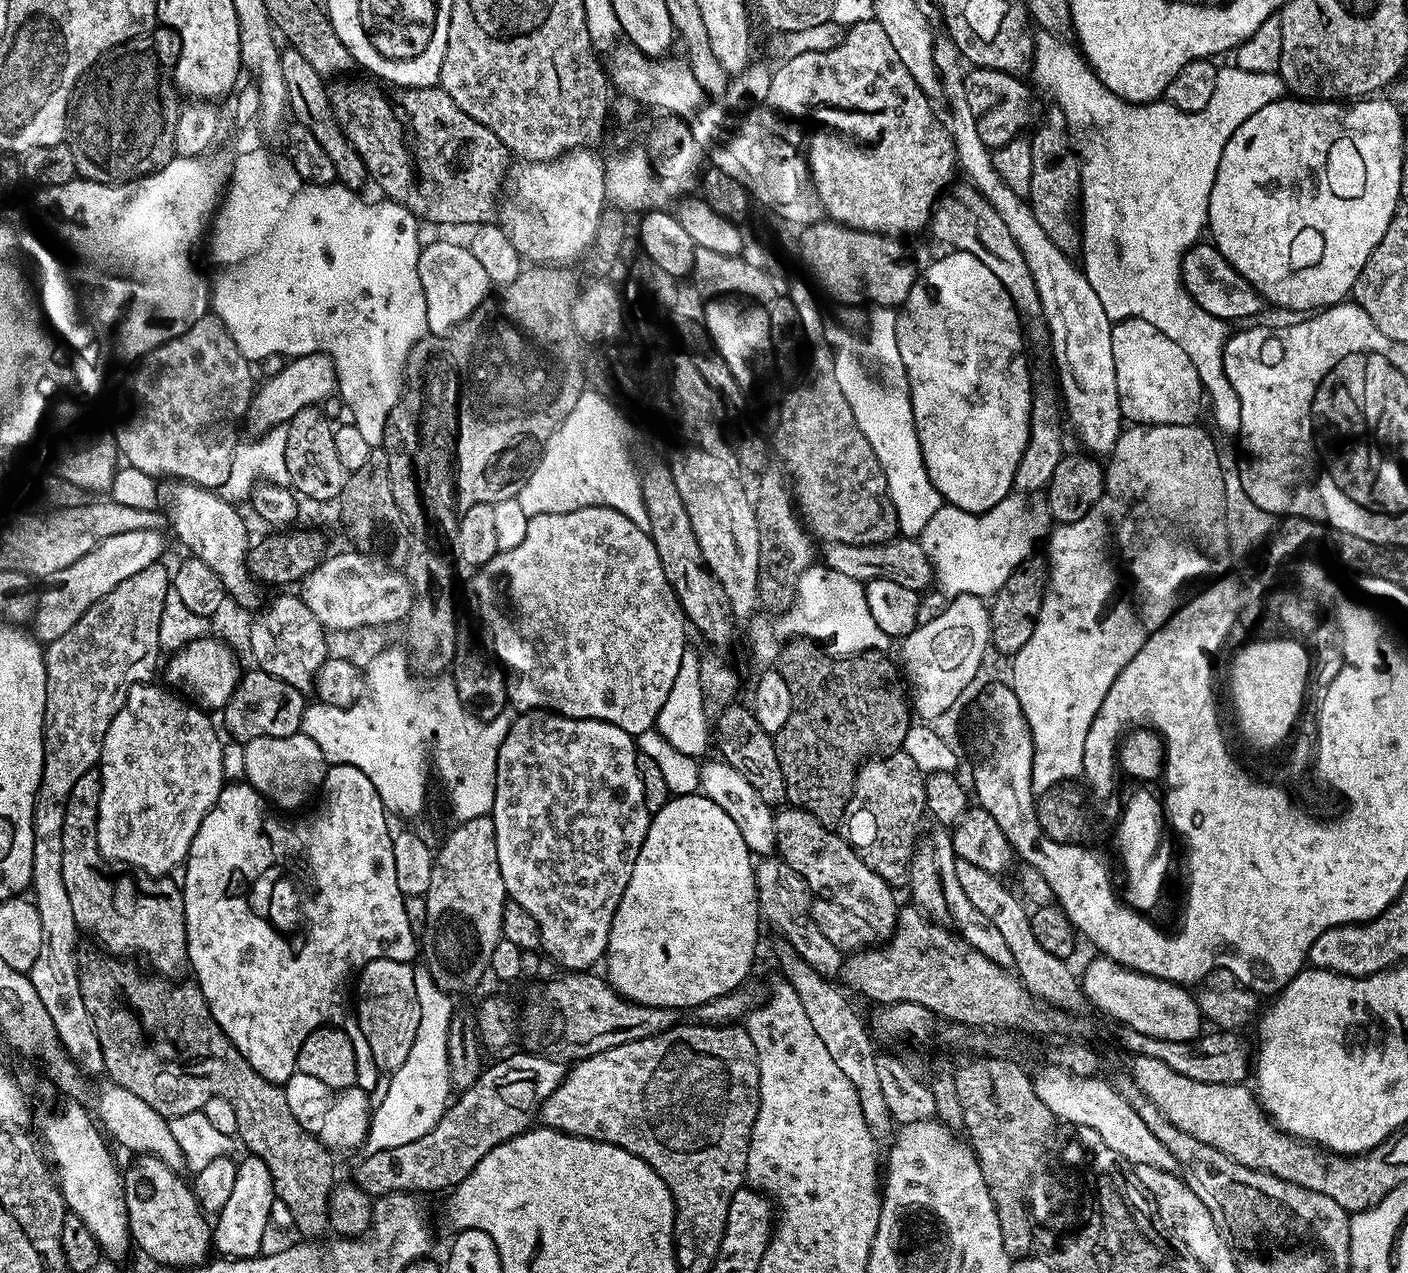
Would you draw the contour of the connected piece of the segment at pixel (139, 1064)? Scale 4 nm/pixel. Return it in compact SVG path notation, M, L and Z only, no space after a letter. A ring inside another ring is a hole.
M92 952L78 960L82 1002L90 1010L94 1030L98 1034L98 1046L102 1046L104 1072L113 1084L130 1090L130 1094L142 1098L159 1116L178 1117L203 1109L208 1099L221 1096L234 1108L237 1130L235 1135L248 1147L247 1151L262 1165L275 1192L275 1199L288 1207L296 1228L304 1238L320 1238L328 1225L328 1196L332 1192L333 1153L298 1124L286 1102L283 1087L262 1078L242 1058L242 1054L226 1038L226 1034L214 1022L206 998L195 983L169 982L156 974L143 976L131 968L131 963L111 954Z

